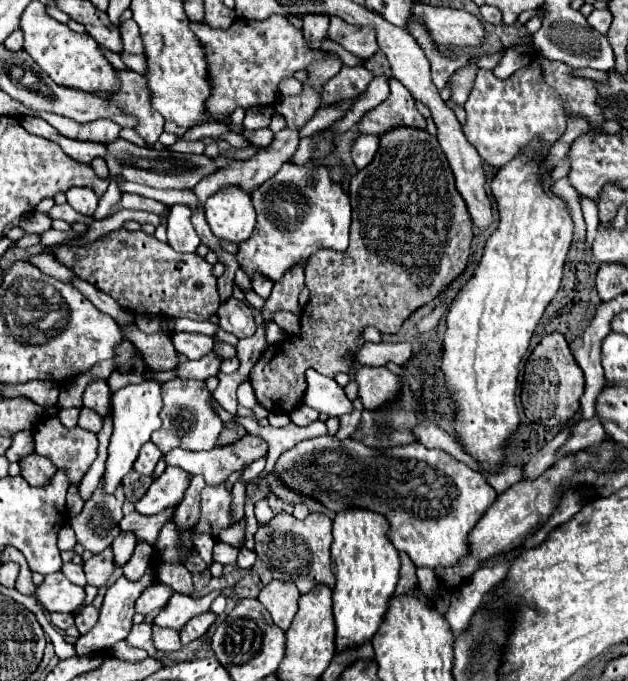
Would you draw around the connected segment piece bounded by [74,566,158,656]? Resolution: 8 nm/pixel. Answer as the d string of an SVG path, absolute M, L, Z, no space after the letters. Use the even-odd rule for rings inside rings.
M150 566L148 572L142 576L140 582L130 582L130 580L124 580L124 576L120 576L116 580L116 584L106 590L104 604L102 604L102 610L100 610L100 620L96 622L96 626L88 634L84 634L84 636L80 636L76 640L76 644L74 644L76 646L76 654L78 656L88 656L92 652L108 650L114 642L128 638L128 618L134 616L134 602L150 586L150 582L158 582L158 578L156 578L156 566Z

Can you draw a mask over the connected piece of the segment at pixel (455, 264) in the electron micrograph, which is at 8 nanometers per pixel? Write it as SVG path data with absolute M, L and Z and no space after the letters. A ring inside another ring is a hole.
M394 128L386 132L380 136L380 150L374 160L350 178L348 194L352 204L350 246L346 252L324 248L308 258L306 286L310 288L310 302L302 308L300 332L270 344L250 370L250 384L256 400L268 412L290 414L300 406L308 388L304 376L308 368L330 378L338 372L348 374L356 362L356 352L366 344L362 338L366 326L374 326L382 334L396 334L414 310L432 302L466 270L472 244L472 222L436 136L418 128Z

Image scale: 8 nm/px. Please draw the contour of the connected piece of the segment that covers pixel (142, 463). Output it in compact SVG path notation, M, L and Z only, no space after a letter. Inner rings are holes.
M146 442L140 450L140 456L136 458L134 462L134 470L144 474L144 476L152 476L154 468L156 468L156 462L162 458L162 452L152 444L152 442Z

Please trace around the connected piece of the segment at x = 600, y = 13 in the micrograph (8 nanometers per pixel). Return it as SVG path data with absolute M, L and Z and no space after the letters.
M594 10L590 16L588 16L588 24L598 30L600 34L606 34L610 24L612 24L612 14L610 10Z

